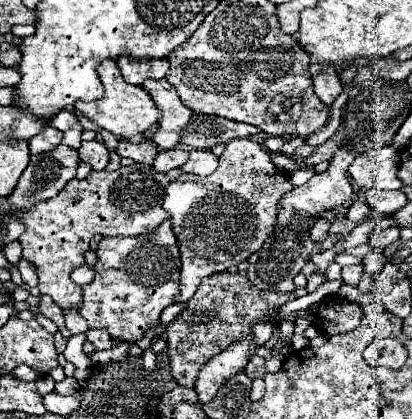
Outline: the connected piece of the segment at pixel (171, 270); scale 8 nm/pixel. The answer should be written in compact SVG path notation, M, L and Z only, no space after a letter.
M166 221L162 225L158 225L154 231L146 233L146 235L138 235L138 237L104 237L100 243L98 243L98 249L96 249L96 265L94 265L94 279L88 283L88 285L82 285L82 305L78 309L78 313L88 321L88 329L106 329L112 337L120 337L122 341L126 343L136 343L148 327L152 325L158 325L158 319L160 319L160 313L162 309L166 309L168 305L172 305L178 297L178 277L180 277L180 251L178 251L178 241L174 237L174 231L172 231L172 223Z

